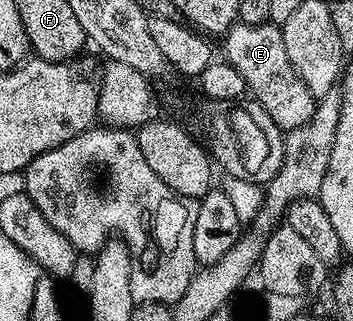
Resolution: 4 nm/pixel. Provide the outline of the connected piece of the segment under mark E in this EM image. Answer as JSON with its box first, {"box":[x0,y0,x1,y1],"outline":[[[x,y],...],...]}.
{"box":[223,24,317,130],"outline":[[[241,24],[232,25],[223,33],[224,40],[223,59],[238,74],[242,74],[247,91],[251,99],[257,100],[274,118],[274,122],[281,130],[297,128],[302,122],[308,122],[316,109],[317,97],[313,96],[310,89],[298,78],[294,66],[290,66],[290,58],[286,55],[286,42],[284,33],[277,25],[267,24]]]}

